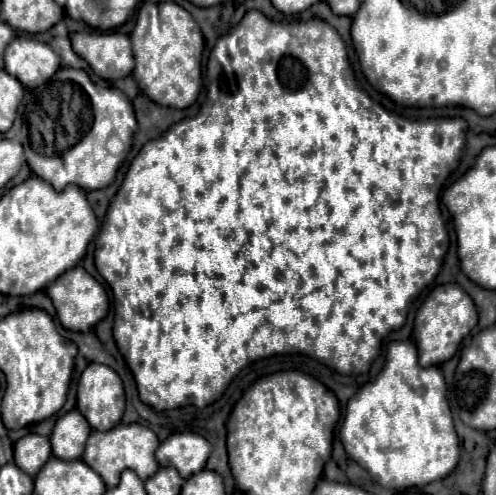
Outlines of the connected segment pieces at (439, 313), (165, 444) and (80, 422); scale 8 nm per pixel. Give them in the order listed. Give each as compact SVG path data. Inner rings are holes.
M456 283L438 285L428 295L424 305L418 309L416 319L414 319L412 339L418 347L418 363L422 367L430 367L430 365L440 365L440 363L452 359L454 353L458 351L462 339L470 333L470 329L476 323L478 323L478 313L476 313L476 307L474 307L474 301L470 299L470 295Z
M174 433L160 443L156 459L162 467L174 467L184 479L204 469L212 445L196 433Z
M78 409L68 411L56 421L54 431L50 435L52 453L58 459L80 459L82 447L86 445L90 431L90 425Z

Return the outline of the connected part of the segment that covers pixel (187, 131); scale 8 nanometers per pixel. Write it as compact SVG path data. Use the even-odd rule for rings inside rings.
M250 9L236 27L218 39L209 57L206 77L210 85L204 84L202 77L203 89L197 100L202 95L206 95L206 100L200 106L200 113L192 119L182 119L180 123L172 125L166 135L148 141L140 149L122 181L122 187L108 207L96 239L96 269L110 285L114 295L116 345L120 347L126 363L130 353L130 369L138 385L140 401L154 407L156 411L184 405L206 407L222 397L228 383L240 369L244 369L254 359L272 355L302 353L324 363L326 367L344 369L344 375L348 375L348 367L350 375L360 375L364 369L368 373L368 365L380 353L382 339L404 327L411 304L440 271L442 259L445 259L444 255L450 247L450 237L440 213L440 189L450 171L458 165L466 141L464 119L412 121L386 111L380 103L372 103L354 81L342 39L320 19L280 23L268 19L256 9ZM316 153L330 153L326 171L314 165L310 155Z

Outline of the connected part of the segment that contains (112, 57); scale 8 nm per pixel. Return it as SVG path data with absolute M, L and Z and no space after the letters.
M76 33L72 35L72 47L92 67L92 71L106 81L128 77L134 69L134 57L128 35Z

